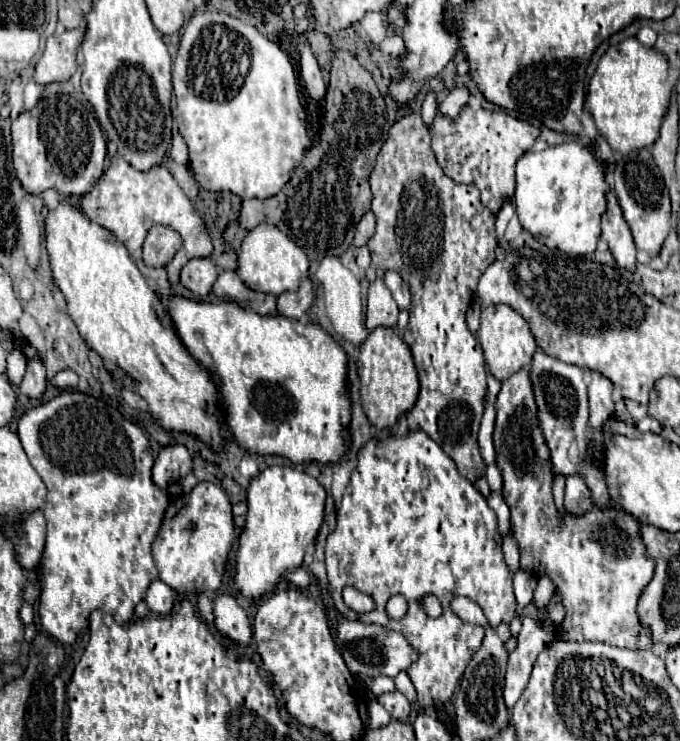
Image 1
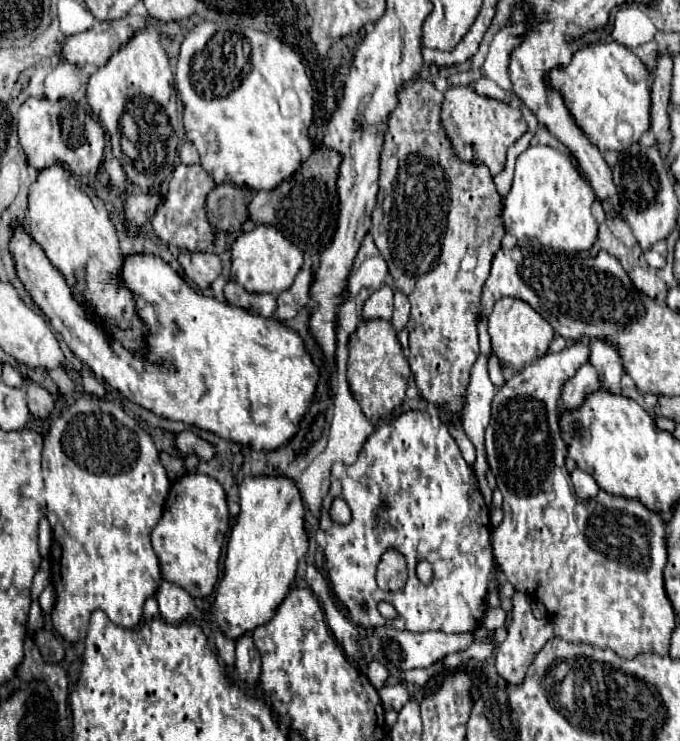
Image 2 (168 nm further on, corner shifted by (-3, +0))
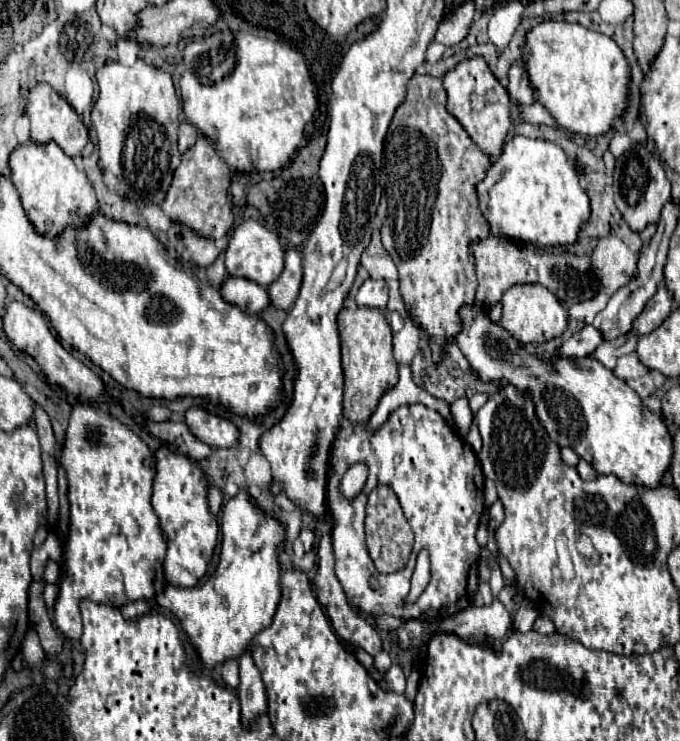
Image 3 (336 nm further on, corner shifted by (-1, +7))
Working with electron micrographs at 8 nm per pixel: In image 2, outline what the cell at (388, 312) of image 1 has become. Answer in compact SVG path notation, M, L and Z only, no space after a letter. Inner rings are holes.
M381 286L367 298L361 316L365 320L373 320L373 318L391 320L391 312L393 312L393 290L389 286Z

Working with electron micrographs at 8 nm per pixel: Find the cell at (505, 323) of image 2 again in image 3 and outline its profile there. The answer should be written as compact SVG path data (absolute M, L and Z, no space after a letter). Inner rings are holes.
M515 285L503 293L503 315L501 327L521 341L521 345L541 345L553 337L559 337L567 327L567 309L557 301L553 293L549 293L543 285Z

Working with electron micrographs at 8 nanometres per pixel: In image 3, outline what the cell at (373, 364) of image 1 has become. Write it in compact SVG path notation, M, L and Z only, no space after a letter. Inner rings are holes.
M357 307L343 309L337 317L339 337L341 337L341 359L345 373L345 393L343 393L343 413L353 423L367 423L377 409L379 399L397 385L397 361L393 357L393 331L381 309Z

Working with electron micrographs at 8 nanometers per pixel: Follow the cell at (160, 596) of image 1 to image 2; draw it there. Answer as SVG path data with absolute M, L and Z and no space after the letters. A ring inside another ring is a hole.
M245 478L239 486L239 504L241 512L231 528L225 570L211 612L201 612L193 598L177 584L161 582L157 602L161 616L167 622L211 618L211 622L215 622L229 640L239 640L243 634L253 632L275 616L277 606L283 602L283 596L287 596L295 578L297 564L309 546L303 522L303 500L289 478Z

